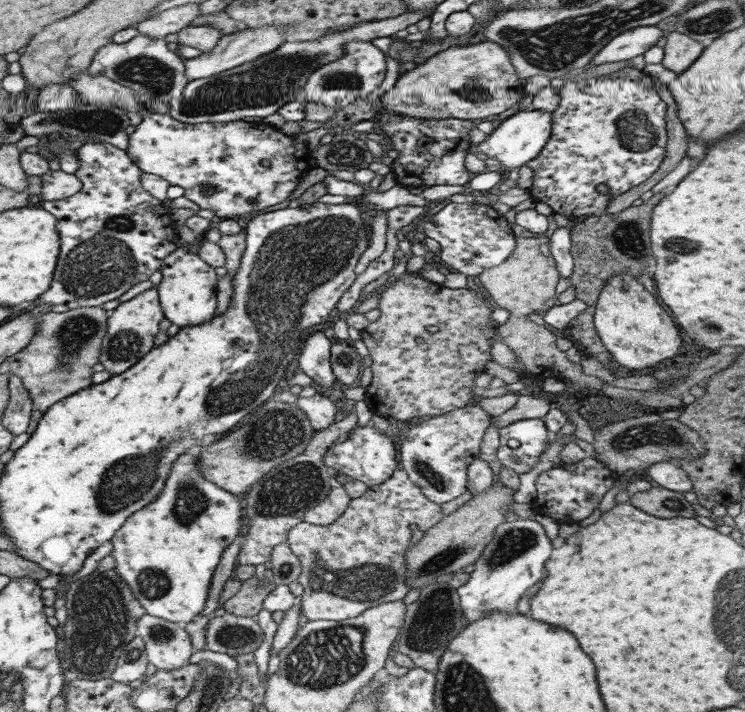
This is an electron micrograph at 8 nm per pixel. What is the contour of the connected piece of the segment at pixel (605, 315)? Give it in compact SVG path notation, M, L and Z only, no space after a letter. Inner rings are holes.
M617 274L610 277L606 284L596 295L592 323L595 332L604 347L604 350L610 355L611 360L621 366L637 373L639 370L653 370L659 366L663 360L675 357L681 346L681 334L671 322L669 314L655 302L651 296L635 278L627 274Z

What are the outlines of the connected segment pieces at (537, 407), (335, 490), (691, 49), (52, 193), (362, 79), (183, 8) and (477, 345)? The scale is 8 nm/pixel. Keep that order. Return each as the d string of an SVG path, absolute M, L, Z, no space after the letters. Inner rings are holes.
M531 392L529 395L517 393L517 396L521 400L513 405L513 408L509 408L503 414L491 418L495 430L499 430L499 428L503 428L507 424L513 424L517 420L543 419L543 416L547 414L547 410L551 407L546 400L535 397Z
M334 485L327 496L303 515L302 521L317 526L331 524L349 504L350 498L341 486Z
M671 31L665 34L661 64L677 75L685 70L701 54L705 44L691 40L684 34Z
M58 170L45 171L41 175L40 194L45 202L57 202L68 196L73 196L80 188L81 182L74 174Z
M345 41L343 53L333 61L319 65L317 69L307 75L305 82L299 91L293 94L293 100L305 104L305 102L317 102L333 108L337 112L339 108L355 102L357 98L365 98L369 92L373 92L385 76L385 59L387 52L373 46L370 41Z
M187 2L173 6L153 15L147 20L141 20L136 26L137 34L147 35L153 39L164 38L166 34L181 31L189 22L200 16L199 3Z
M404 274L399 276L398 280L393 286L385 288L379 294L379 303L377 309L379 309L379 317L376 321L373 321L367 332L363 332L360 335L360 340L363 342L367 351L369 351L369 358L371 358L370 370L371 370L371 381L369 386L365 388L364 402L371 414L378 414L384 418L390 420L393 425L403 425L407 422L420 422L423 420L423 416L436 417L452 410L461 408L476 398L472 394L472 388L474 386L474 380L479 373L484 372L484 364L490 358L490 346L493 341L497 340L495 326L491 326L487 323L487 320L491 318L492 308L483 300L476 291L469 290L467 288L449 289L444 288L439 284L433 284L429 282L425 277L421 277L414 274ZM429 326L437 326L438 331L429 332L427 328Z

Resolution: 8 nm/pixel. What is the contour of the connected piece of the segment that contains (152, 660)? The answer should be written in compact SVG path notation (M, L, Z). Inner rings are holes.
M147 613L135 626L136 636L144 644L147 662L156 670L171 670L187 664L194 650L182 626Z

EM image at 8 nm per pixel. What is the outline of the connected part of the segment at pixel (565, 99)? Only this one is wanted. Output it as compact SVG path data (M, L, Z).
M646 74L645 78L641 78L641 80L627 80L627 78L621 77L609 79L601 76L597 78L589 77L575 83L573 80L567 80L567 78L565 78L565 82L558 90L559 103L557 103L557 107L552 110L553 116L551 118L551 134L549 135L549 139L547 139L543 148L541 148L539 154L537 154L533 160L529 160L528 164L523 164L528 166L533 172L532 184L527 189L527 192L535 203L541 202L546 204L551 207L553 214L561 214L561 216L565 216L565 219L569 220L576 220L582 216L596 218L598 215L605 214L605 209L609 204L609 199L607 199L605 192L603 192L603 190L597 190L599 184L601 184L601 186L607 186L607 194L611 194L611 196L615 197L623 194L623 192L627 192L629 188L637 186L637 184L644 180L647 180L647 178L657 170L664 157L667 136L665 134L665 121L663 120L665 116L665 102L657 95L653 83L654 81Z

